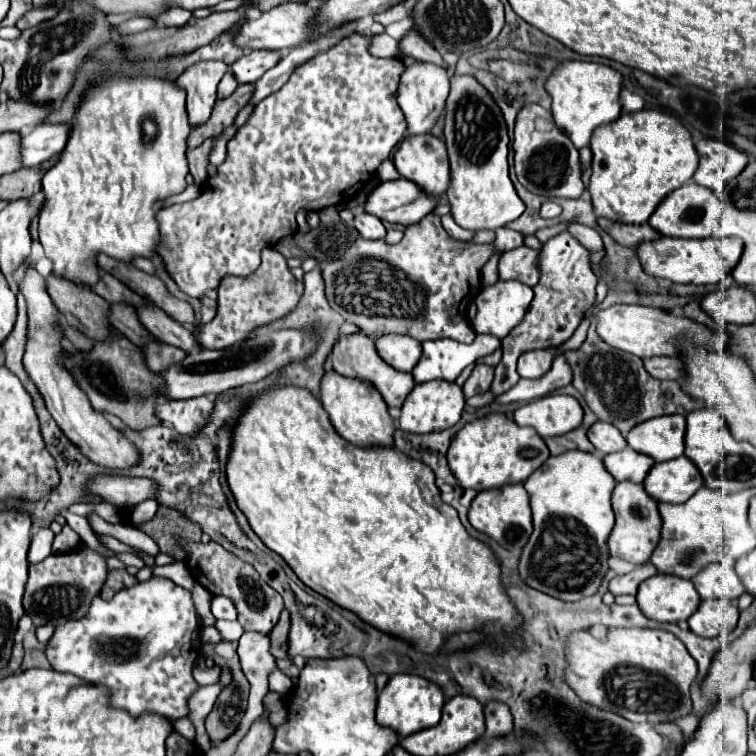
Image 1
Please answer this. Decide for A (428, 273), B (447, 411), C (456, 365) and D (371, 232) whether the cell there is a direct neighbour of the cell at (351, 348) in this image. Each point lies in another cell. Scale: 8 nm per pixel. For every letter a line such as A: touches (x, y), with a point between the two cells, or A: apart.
A: touches (368, 335)
B: touches (407, 395)
C: touches (413, 378)
D: apart

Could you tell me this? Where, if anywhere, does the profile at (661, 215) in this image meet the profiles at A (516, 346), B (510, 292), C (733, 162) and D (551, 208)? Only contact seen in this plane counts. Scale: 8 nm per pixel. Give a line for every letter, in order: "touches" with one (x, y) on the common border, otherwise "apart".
A: apart
B: apart
C: touches (703, 186)
D: apart

